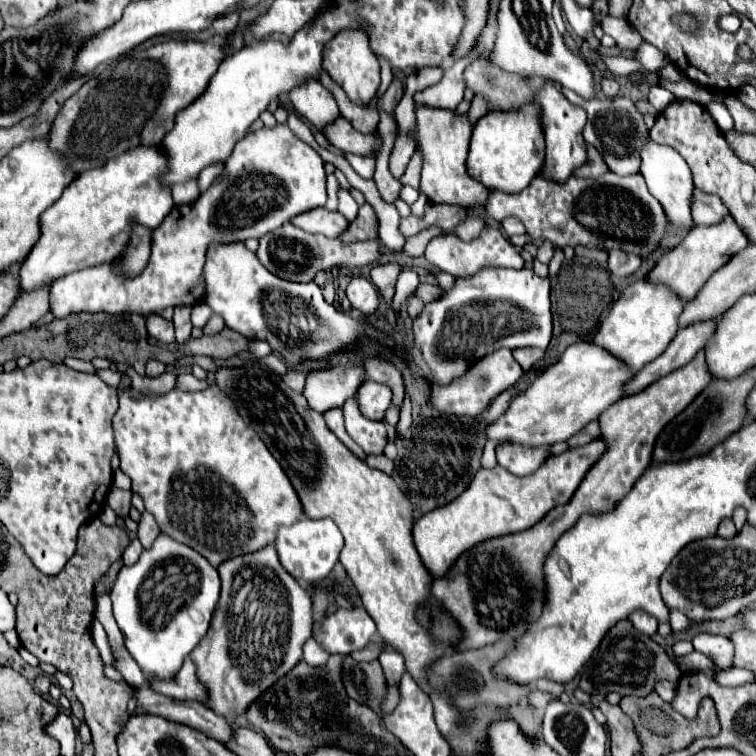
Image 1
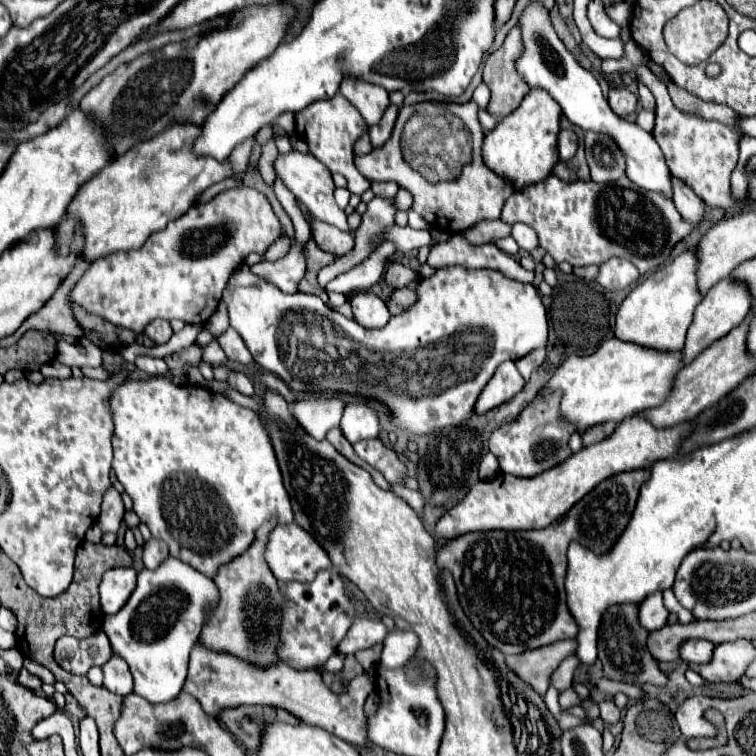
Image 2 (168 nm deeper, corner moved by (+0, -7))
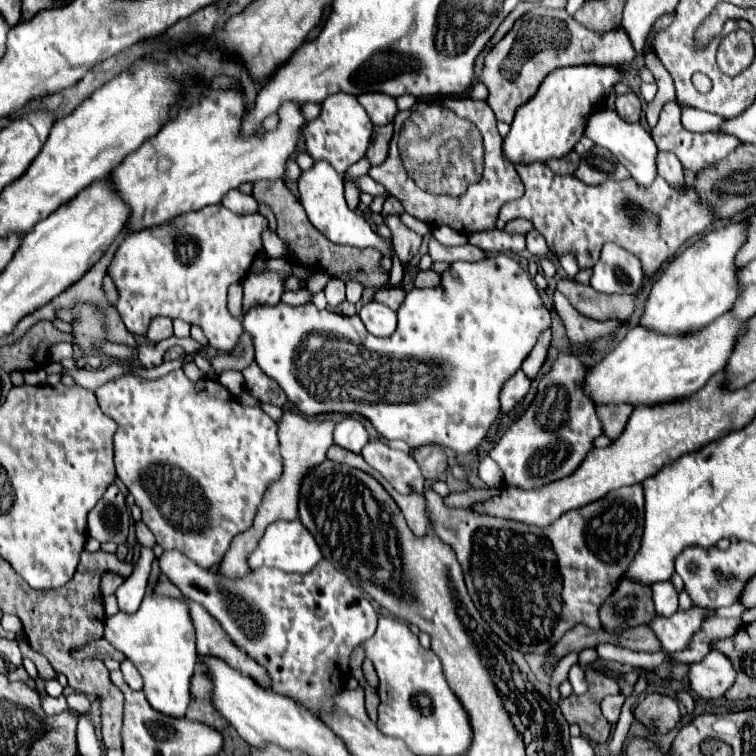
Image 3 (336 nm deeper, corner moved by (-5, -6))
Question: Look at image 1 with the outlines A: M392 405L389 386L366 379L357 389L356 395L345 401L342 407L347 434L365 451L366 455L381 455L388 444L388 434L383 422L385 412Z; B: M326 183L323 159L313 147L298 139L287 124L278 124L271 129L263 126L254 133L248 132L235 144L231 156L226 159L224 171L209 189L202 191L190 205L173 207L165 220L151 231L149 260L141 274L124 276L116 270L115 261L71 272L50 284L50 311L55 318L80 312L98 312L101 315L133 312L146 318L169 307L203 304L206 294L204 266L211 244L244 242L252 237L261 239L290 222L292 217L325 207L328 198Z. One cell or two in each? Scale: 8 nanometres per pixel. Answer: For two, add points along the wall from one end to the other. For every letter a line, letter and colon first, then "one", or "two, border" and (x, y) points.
A: two, border (354, 395), (359, 411), (362, 414), (369, 419), (382, 421)
B: one

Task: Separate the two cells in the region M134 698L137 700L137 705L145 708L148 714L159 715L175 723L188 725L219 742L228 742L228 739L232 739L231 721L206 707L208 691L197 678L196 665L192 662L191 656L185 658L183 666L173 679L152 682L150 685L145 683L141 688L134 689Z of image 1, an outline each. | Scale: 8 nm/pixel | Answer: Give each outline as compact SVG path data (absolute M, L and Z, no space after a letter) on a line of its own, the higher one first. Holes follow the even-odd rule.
M191 656L185 658L180 671L173 679L165 682L152 682L151 689L178 700L194 700L207 704L208 691L197 678L197 669Z
M146 683L141 688L134 689L134 698L137 705L145 708L148 714L188 725L219 742L228 742L228 739L232 739L231 721L217 715L199 701L173 699L151 689Z

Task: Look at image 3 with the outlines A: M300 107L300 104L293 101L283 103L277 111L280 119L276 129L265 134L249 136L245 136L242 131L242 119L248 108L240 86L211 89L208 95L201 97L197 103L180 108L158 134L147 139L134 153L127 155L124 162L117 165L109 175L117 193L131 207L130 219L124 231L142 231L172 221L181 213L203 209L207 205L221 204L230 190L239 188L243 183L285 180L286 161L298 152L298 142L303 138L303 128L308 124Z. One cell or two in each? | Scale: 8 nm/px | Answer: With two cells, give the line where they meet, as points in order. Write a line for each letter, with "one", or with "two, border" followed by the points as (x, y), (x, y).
A: one

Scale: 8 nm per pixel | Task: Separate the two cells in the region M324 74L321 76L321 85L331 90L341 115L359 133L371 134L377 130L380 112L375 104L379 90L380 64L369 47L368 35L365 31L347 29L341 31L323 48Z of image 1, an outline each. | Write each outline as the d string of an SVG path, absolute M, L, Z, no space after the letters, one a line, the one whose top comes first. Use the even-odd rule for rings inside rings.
M347 29L337 33L323 48L322 64L324 72L331 76L355 105L368 106L375 103L381 83L380 64L371 52L365 31Z
M322 74L320 82L323 87L331 90L331 94L334 95L337 105L341 110L342 117L347 119L354 129L363 134L371 134L377 130L380 112L375 104L369 104L368 106L355 105L347 97L345 91L331 79L329 74Z

